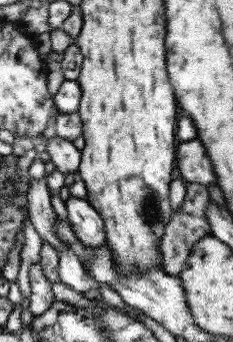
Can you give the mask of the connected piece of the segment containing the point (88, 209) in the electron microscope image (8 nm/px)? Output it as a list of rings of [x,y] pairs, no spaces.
[[[69,197],[66,201],[67,219],[72,224],[78,241],[86,247],[98,247],[105,244],[104,223],[95,209],[84,199]]]

